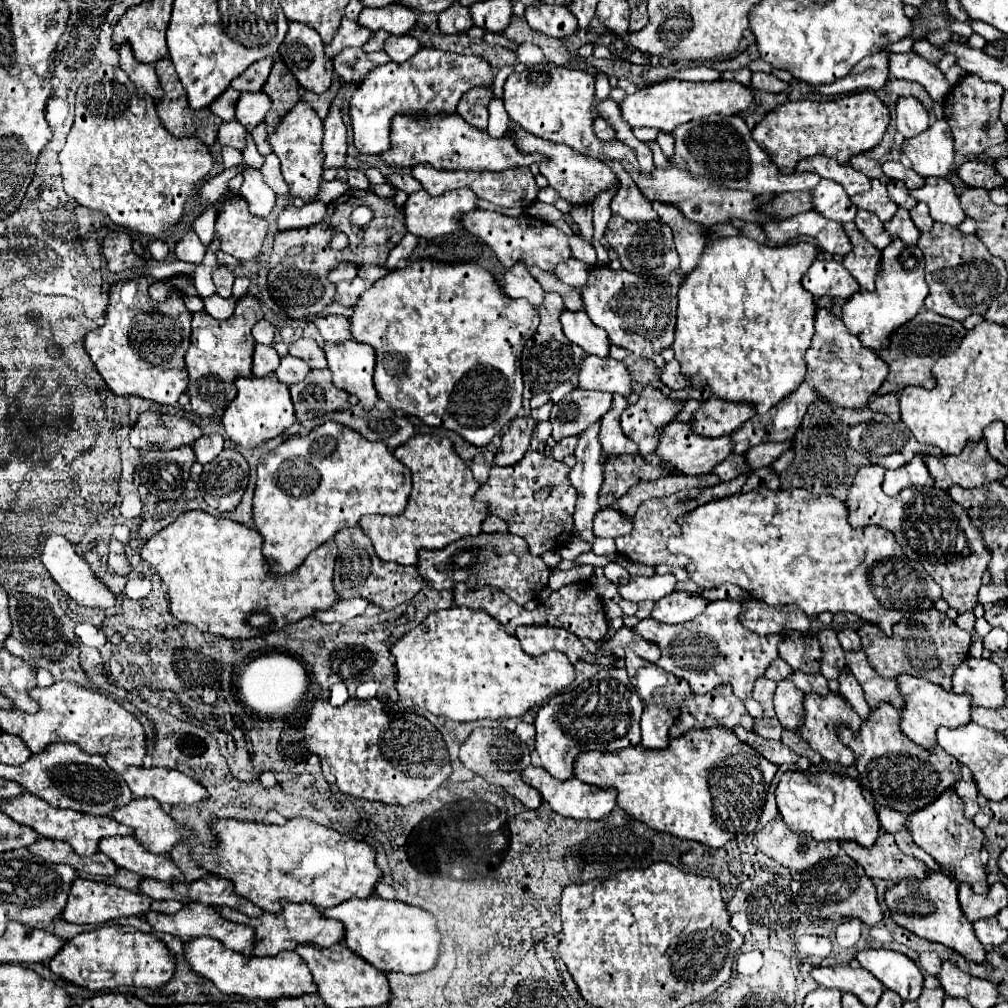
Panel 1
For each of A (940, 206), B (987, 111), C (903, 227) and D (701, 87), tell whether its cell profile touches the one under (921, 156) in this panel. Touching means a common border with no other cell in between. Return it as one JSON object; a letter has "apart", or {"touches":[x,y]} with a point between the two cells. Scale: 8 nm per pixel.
{"A":{"touches":[936,176]},"B":{"touches":[951,135]},"C":"apart","D":"apart"}

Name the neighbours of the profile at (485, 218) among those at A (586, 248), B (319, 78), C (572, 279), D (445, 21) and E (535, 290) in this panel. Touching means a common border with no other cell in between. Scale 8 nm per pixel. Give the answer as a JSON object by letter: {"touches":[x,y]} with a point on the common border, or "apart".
{"A":{"touches":[569,246]},"B":"apart","C":{"touches":[560,263]},"D":"apart","E":{"touches":[518,263]}}

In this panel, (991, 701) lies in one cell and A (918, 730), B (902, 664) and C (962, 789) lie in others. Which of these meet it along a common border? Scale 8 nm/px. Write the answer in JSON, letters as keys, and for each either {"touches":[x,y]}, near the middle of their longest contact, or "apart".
{"A":{"touches":[964,693]},"B":{"touches":[954,671]},"C":"apart"}

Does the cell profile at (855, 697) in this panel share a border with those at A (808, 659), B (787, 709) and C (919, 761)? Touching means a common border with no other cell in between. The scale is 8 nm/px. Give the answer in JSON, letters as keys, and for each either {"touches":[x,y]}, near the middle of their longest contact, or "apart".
{"A":"apart","B":"apart","C":{"touches":[868,716]}}

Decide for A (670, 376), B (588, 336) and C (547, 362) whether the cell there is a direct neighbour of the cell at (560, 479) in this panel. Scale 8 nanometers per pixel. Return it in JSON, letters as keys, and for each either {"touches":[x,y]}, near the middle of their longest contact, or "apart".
{"A":"apart","B":"apart","C":"apart"}

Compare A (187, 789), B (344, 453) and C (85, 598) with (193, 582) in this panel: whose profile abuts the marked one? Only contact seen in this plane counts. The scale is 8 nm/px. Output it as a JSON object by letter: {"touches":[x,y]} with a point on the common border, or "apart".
{"A":"apart","B":{"touches":[285,572]},"C":"apart"}

